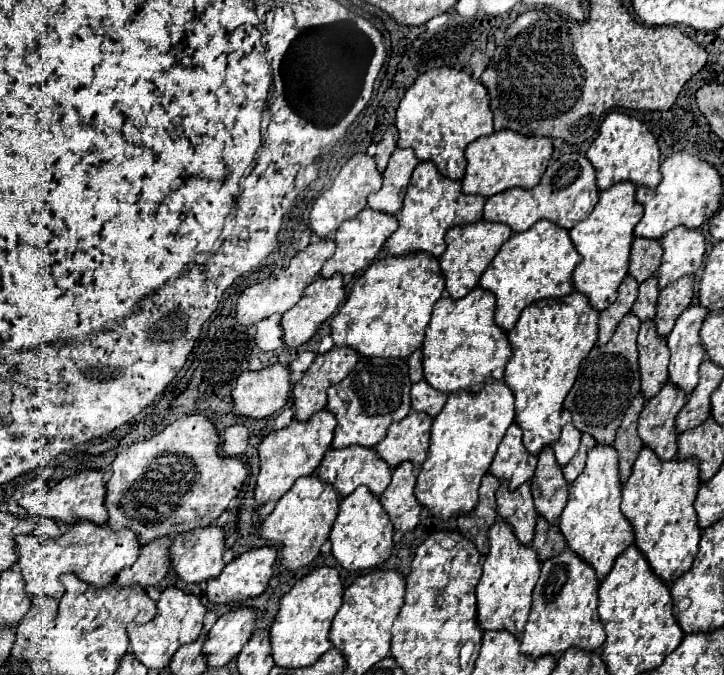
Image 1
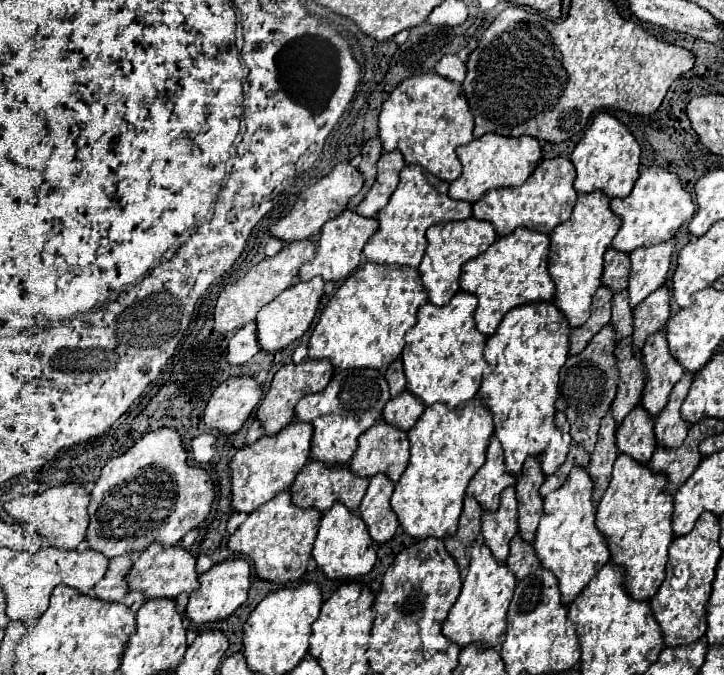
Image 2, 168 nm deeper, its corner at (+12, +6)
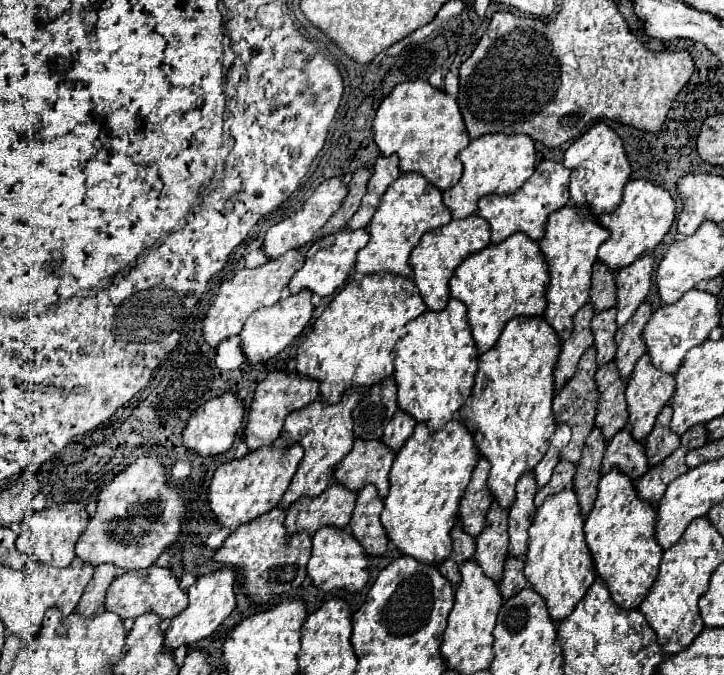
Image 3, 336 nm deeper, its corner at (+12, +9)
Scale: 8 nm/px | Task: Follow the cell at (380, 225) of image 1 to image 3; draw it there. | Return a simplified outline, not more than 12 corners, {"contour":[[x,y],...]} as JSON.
{"contour":[[348,227],[314,241],[294,273],[304,287],[326,297],[342,287],[368,229]]}

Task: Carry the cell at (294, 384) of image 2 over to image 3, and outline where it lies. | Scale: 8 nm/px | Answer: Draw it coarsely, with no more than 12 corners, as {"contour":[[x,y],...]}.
{"contour":[[272,371],[256,387],[244,441],[280,437],[284,419],[320,397],[320,381]]}

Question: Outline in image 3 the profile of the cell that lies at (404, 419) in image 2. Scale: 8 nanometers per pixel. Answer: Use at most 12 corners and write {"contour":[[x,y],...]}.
{"contour":[[396,411],[384,429],[384,443],[398,451],[412,435],[416,419]]}

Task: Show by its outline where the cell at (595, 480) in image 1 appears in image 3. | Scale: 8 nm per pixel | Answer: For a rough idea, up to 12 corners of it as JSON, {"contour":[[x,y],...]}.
{"contour":[[574,487],[530,525],[524,573],[554,621],[594,583]]}

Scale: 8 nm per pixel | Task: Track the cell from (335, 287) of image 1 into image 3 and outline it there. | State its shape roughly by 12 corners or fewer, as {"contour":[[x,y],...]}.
{"contour":[[312,291],[254,311],[240,333],[248,363],[268,361],[302,333]]}

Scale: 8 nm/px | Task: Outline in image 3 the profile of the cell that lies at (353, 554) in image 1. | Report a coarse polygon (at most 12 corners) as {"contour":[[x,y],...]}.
{"contour":[[320,527],[308,575],[322,591],[360,591],[368,555],[348,527]]}

